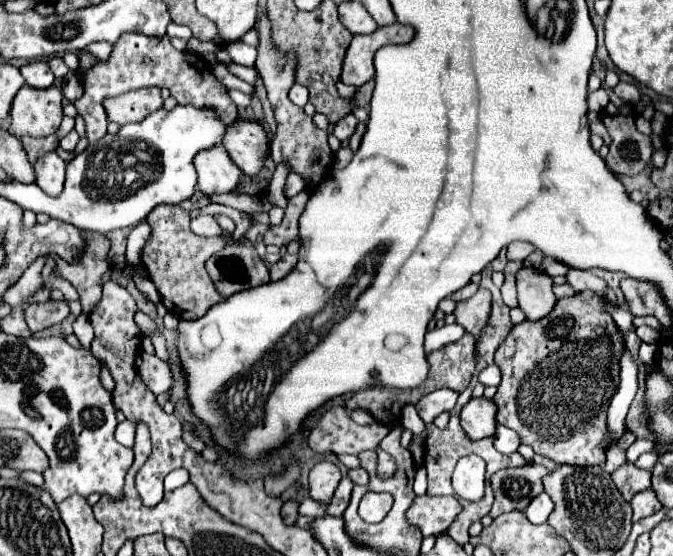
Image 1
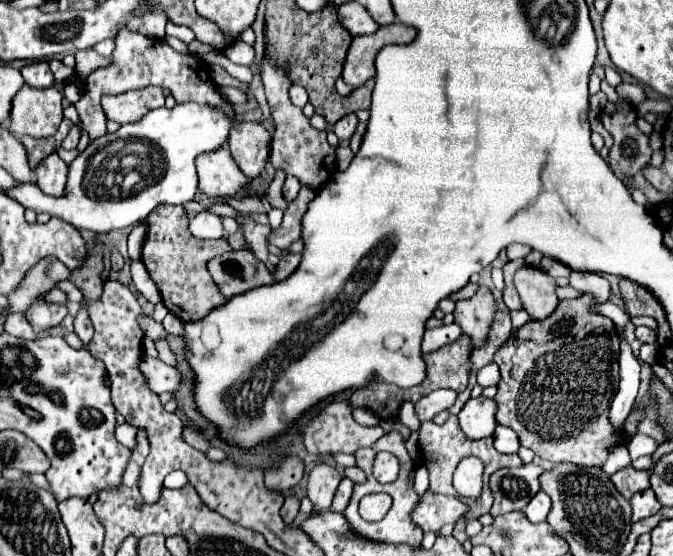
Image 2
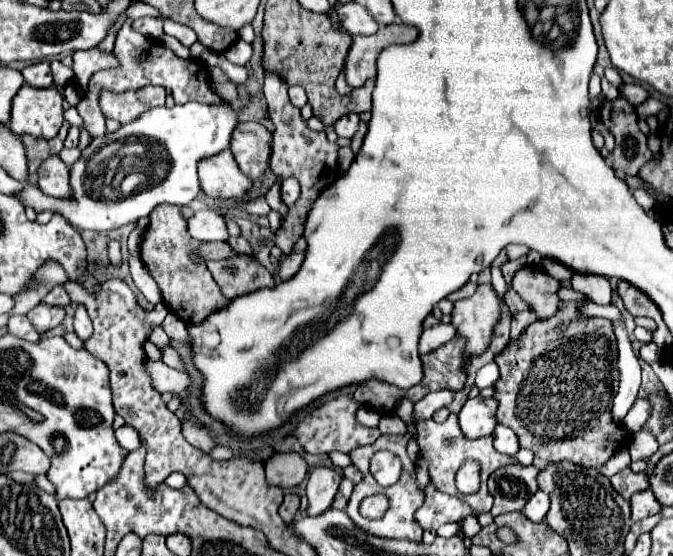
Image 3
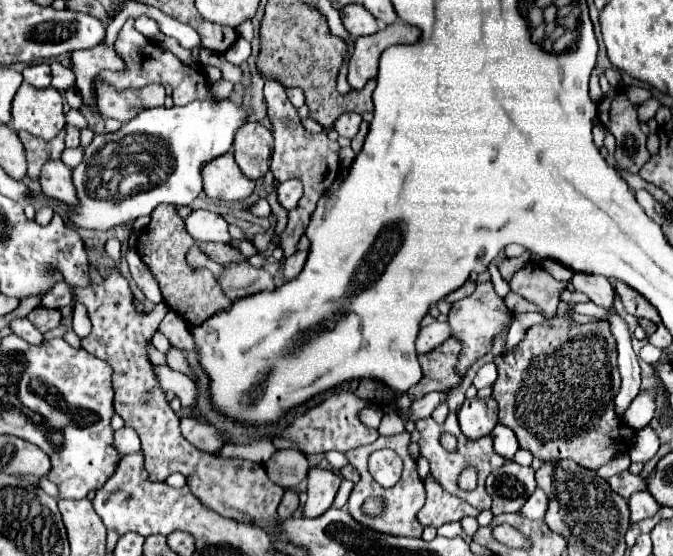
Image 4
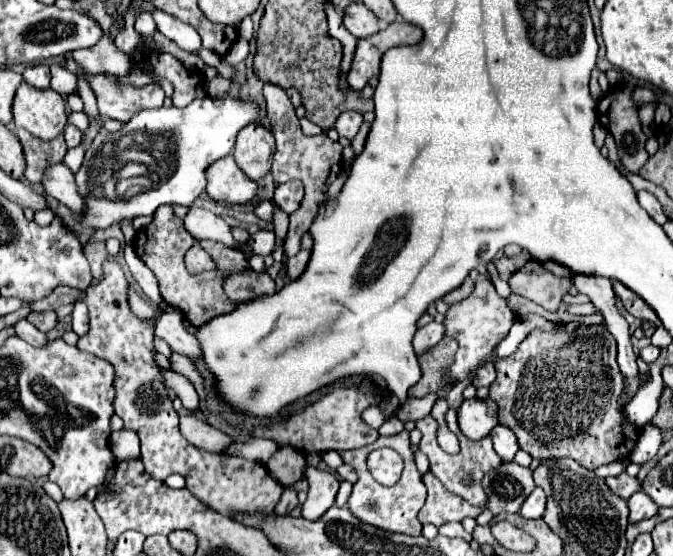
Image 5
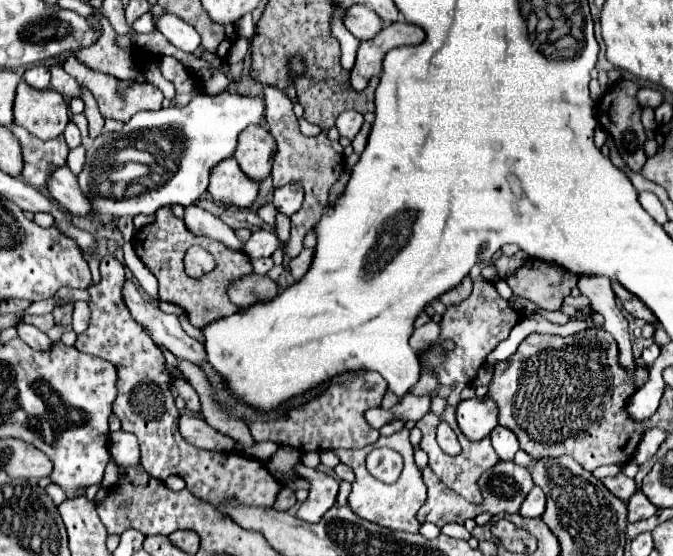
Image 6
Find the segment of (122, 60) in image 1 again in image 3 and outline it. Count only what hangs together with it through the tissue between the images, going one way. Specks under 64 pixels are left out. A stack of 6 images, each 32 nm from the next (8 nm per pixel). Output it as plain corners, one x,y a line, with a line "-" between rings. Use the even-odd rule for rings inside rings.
126,20
124,26
118,32
116,46
114,46
114,54
120,60
120,68
96,72
90,78
88,94
78,104
78,114
84,118
84,128
94,138
96,136
102,136
106,132
106,128
104,128
104,116
102,116
100,106
98,106
98,94
104,88
108,88
112,92
124,92
124,90
138,90
138,88
144,88
148,84
156,84
156,86
164,86
164,88
172,90
172,98
174,98
176,104
186,104
190,100
206,102
206,104
220,102
220,98
210,88
206,64
202,64
198,60
190,60
190,62
188,60
182,60
170,48
166,48
164,44
160,44
158,40
150,40
148,42
146,36
142,36
140,32
136,32
132,28
132,22
130,20

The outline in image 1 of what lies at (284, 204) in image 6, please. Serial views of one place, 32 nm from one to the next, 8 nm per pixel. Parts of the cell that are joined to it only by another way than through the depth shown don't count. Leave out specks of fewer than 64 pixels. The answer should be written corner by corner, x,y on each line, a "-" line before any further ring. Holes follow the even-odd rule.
288,174
288,180
286,180
286,190
284,190
286,198
296,196
300,190
304,190
304,180
300,180
300,176
296,176
296,174

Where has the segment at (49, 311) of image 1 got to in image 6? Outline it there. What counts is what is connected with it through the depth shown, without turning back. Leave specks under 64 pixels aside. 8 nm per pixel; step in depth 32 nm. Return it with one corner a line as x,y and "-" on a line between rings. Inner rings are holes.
46,314
46,316
24,316
24,322
36,326
36,328
40,328
42,332
48,332
48,330
54,326
52,314

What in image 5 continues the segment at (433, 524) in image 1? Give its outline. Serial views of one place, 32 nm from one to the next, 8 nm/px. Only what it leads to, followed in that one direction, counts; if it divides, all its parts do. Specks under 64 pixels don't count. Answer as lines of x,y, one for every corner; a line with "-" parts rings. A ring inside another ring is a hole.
430,470
424,474
424,484
428,488
428,498
418,512
418,520
422,524
430,522
434,526
442,526
446,522
462,522
464,518
476,518
482,512
482,508
474,508
460,496
448,492

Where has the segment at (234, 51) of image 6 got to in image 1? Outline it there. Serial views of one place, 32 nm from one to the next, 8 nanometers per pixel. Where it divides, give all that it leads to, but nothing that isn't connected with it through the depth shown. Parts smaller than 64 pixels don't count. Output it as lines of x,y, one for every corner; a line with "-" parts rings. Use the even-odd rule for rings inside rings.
236,40
232,44
226,44
224,50
228,52
232,62
242,64
242,66
254,66
254,60
256,60
256,48
254,46
248,46
242,40

